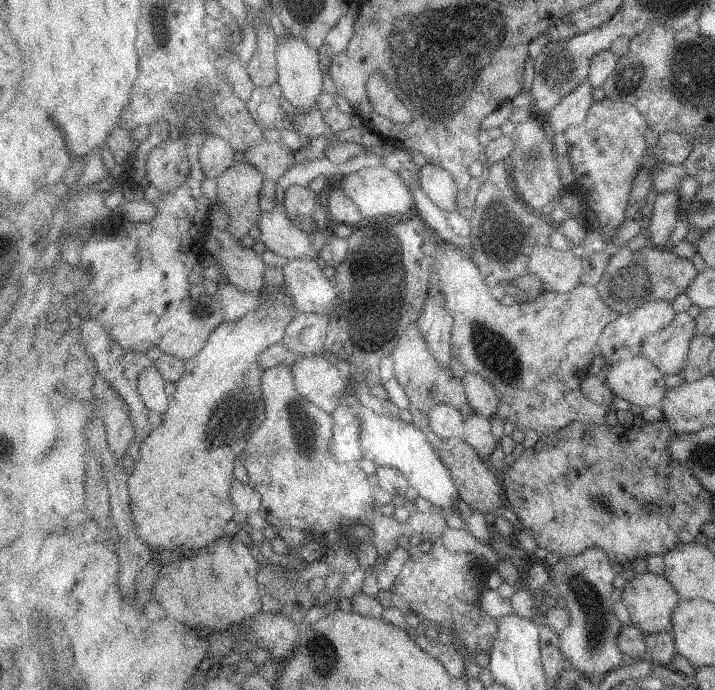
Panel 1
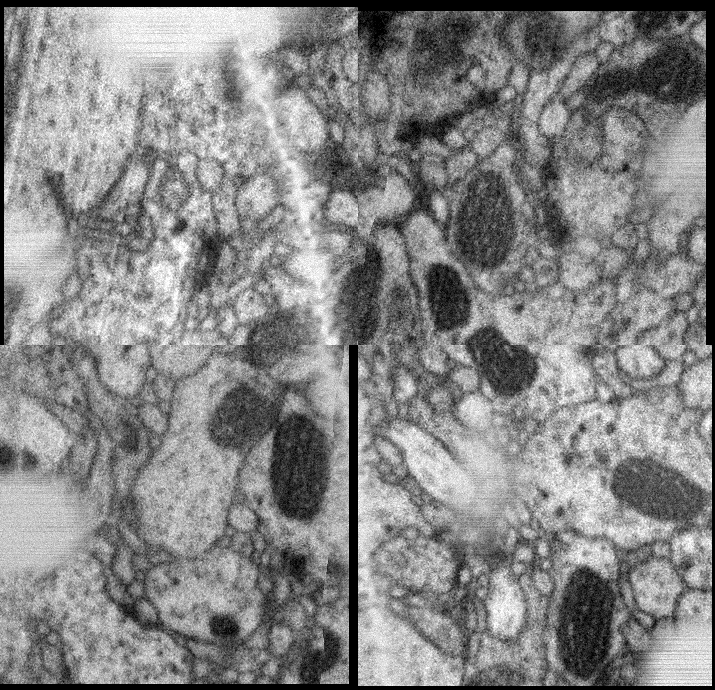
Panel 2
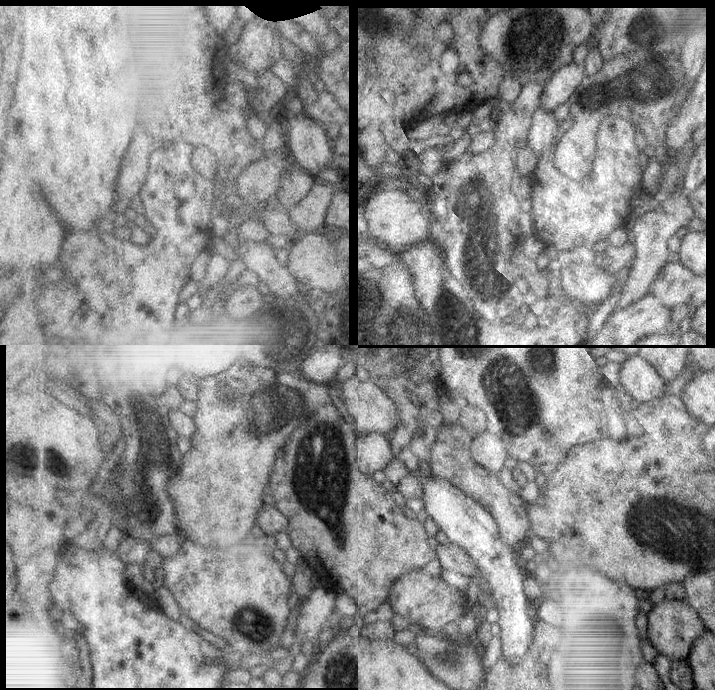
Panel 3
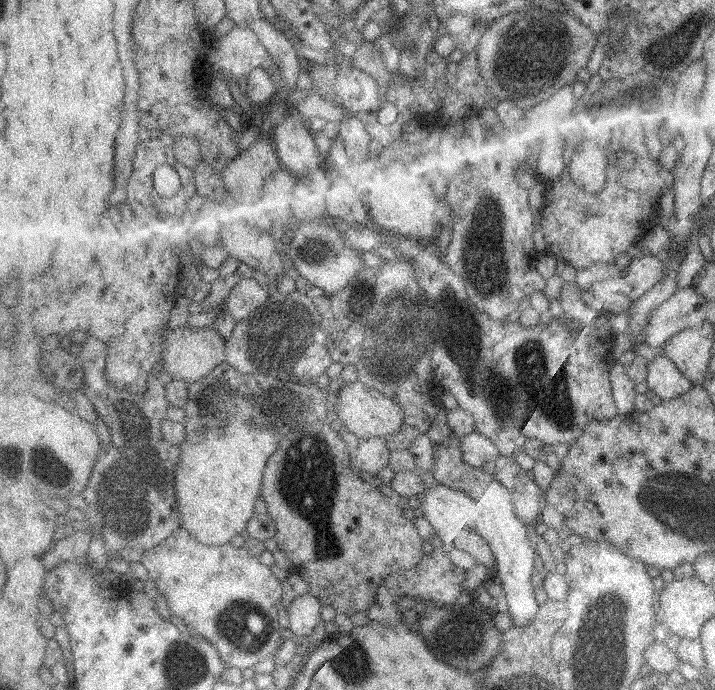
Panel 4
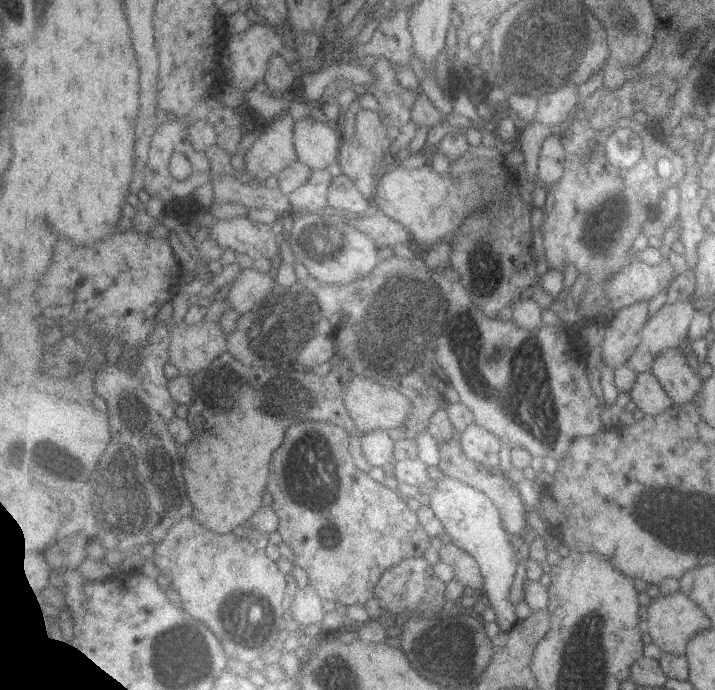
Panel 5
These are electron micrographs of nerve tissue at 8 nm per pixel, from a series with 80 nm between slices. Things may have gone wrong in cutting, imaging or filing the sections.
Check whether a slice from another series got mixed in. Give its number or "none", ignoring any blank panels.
none

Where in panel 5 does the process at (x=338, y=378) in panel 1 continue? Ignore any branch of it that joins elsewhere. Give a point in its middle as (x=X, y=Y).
(x=375, y=407)

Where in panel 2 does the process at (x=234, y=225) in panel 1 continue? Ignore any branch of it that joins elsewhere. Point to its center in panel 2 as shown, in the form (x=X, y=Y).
(x=257, y=198)

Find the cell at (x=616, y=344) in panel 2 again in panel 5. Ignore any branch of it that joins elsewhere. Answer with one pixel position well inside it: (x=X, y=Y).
(x=669, y=328)

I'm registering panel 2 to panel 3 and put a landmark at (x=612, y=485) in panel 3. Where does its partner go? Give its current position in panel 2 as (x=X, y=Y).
(x=600, y=449)

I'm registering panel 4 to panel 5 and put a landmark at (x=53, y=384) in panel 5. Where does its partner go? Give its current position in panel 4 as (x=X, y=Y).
(x=51, y=394)

